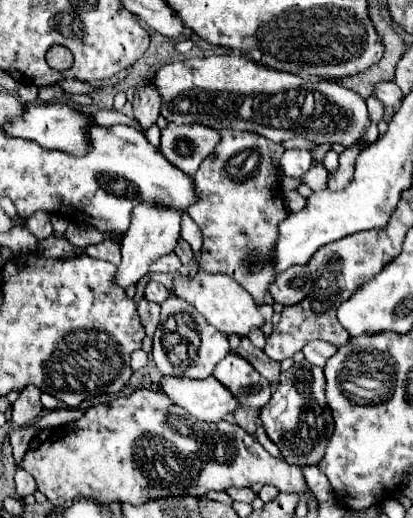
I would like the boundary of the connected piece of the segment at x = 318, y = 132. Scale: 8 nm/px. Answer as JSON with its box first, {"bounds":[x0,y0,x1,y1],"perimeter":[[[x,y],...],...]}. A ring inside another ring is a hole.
{"bounds":[154,54,370,148],"perimeter":[[[236,54],[176,60],[172,64],[158,68],[154,76],[154,84],[158,92],[162,92],[160,114],[168,122],[176,122],[176,124],[196,122],[196,124],[204,124],[218,130],[240,128],[240,130],[256,132],[272,142],[284,142],[284,140],[292,140],[300,136],[318,144],[336,142],[336,144],[342,144],[344,148],[350,148],[358,138],[362,138],[370,126],[366,100],[358,92],[348,90],[332,80],[308,80],[308,78],[292,76],[288,72],[276,72],[272,68],[260,66],[254,60],[248,60]]]}

